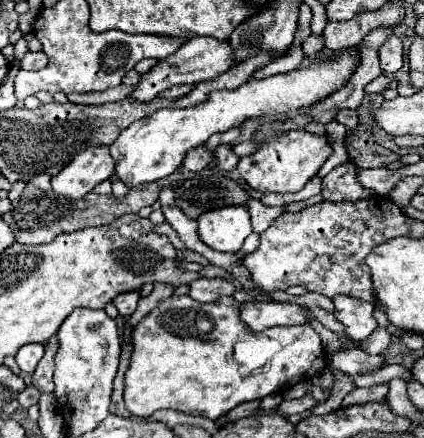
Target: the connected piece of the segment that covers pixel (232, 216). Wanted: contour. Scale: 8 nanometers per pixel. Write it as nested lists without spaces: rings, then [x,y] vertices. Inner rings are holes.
[[[228,205],[222,209],[212,209],[200,215],[198,219],[200,239],[224,253],[240,251],[244,239],[252,233],[250,213],[246,205]]]

